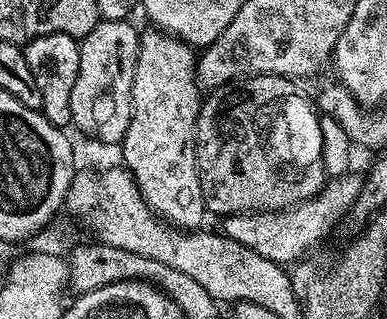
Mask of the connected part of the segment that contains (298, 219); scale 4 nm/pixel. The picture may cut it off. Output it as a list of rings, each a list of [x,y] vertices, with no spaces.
[[[349,171],[337,177],[325,180],[324,185],[310,199],[301,201],[284,210],[255,210],[251,213],[229,214],[223,221],[222,231],[225,236],[250,247],[263,258],[283,265],[298,261],[305,249],[316,245],[332,229],[336,217],[351,210],[360,190],[361,178]]]

